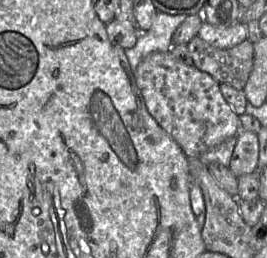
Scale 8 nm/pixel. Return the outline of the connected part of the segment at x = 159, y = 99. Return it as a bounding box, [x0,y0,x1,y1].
[134,50,241,158]

